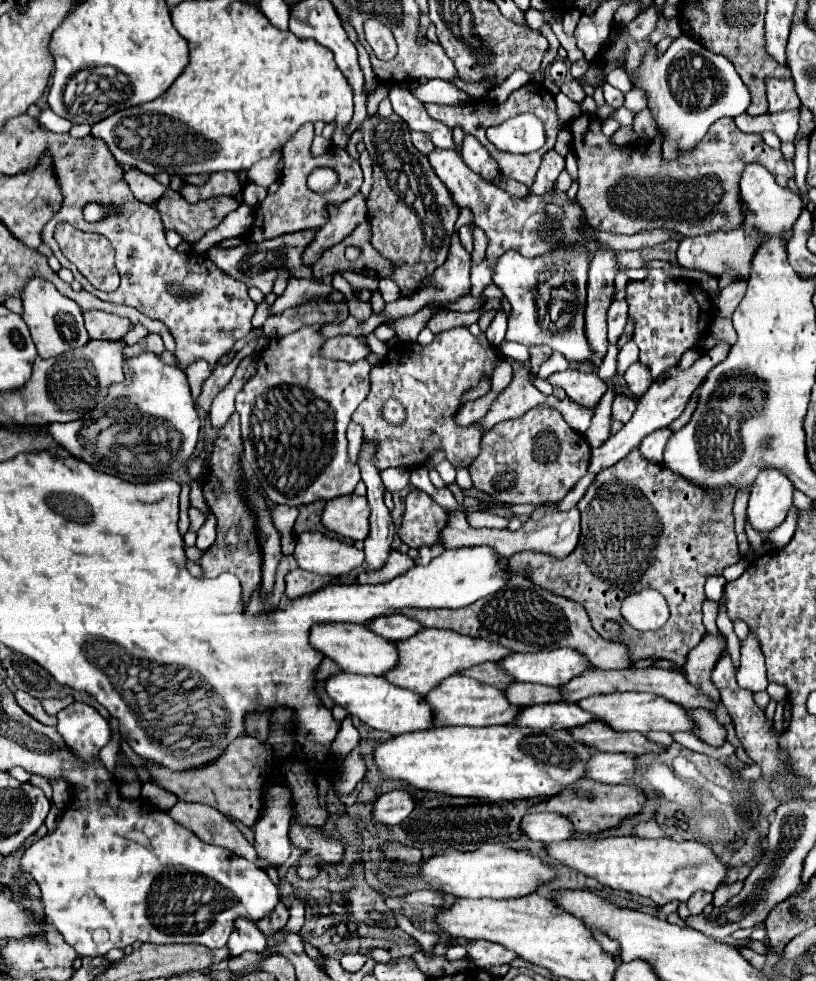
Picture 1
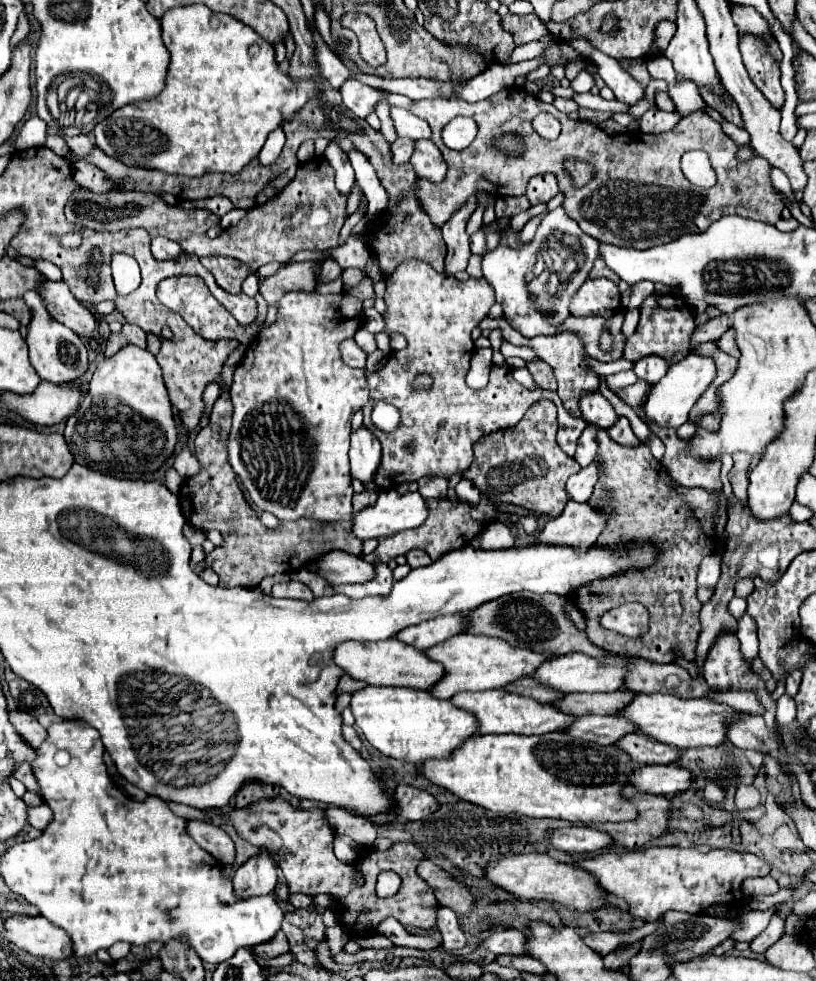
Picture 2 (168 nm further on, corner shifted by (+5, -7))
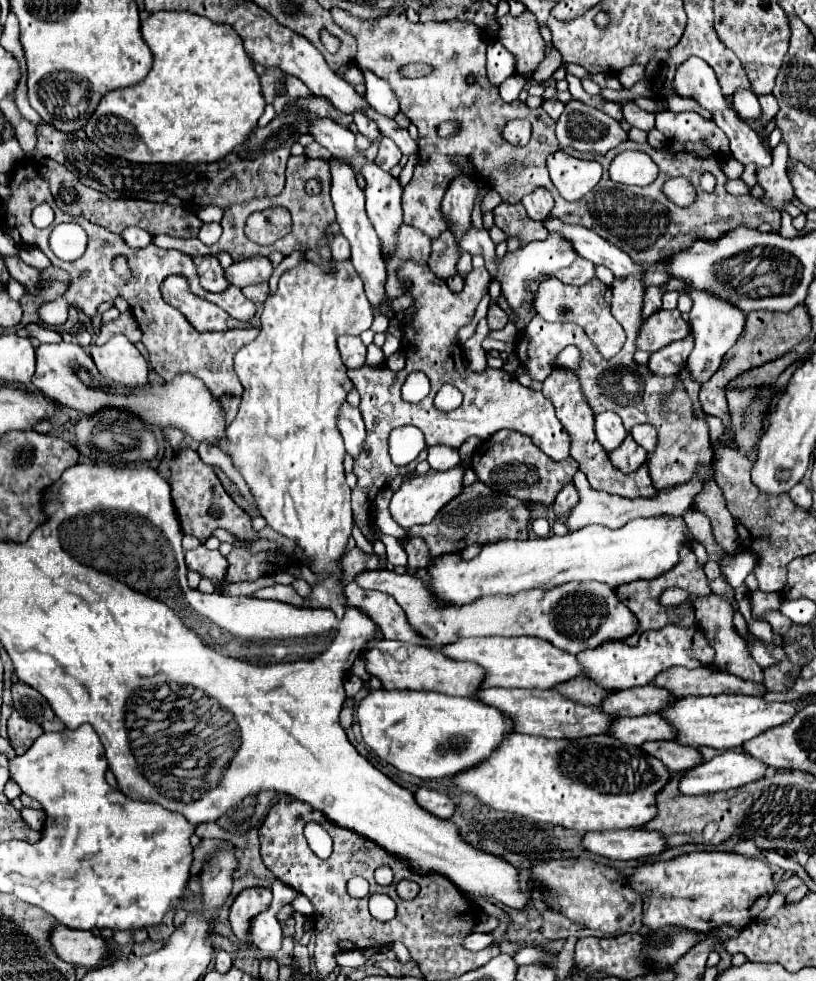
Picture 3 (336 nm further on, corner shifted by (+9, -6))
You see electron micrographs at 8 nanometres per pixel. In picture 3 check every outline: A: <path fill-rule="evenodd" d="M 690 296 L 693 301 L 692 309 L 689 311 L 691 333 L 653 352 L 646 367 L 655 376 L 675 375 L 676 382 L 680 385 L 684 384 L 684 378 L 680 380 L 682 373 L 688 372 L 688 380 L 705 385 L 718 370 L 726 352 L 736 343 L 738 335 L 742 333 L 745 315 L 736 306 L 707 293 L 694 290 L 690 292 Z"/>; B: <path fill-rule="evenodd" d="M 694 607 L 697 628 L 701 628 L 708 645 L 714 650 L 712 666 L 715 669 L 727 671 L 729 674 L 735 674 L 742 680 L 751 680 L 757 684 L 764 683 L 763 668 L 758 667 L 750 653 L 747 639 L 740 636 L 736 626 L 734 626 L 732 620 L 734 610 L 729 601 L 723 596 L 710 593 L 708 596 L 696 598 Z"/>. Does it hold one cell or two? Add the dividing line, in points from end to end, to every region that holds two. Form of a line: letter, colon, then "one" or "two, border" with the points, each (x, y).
A: two, border (692, 332), (694, 336), (693, 348), (682, 363), (681, 370), (675, 375)
B: one

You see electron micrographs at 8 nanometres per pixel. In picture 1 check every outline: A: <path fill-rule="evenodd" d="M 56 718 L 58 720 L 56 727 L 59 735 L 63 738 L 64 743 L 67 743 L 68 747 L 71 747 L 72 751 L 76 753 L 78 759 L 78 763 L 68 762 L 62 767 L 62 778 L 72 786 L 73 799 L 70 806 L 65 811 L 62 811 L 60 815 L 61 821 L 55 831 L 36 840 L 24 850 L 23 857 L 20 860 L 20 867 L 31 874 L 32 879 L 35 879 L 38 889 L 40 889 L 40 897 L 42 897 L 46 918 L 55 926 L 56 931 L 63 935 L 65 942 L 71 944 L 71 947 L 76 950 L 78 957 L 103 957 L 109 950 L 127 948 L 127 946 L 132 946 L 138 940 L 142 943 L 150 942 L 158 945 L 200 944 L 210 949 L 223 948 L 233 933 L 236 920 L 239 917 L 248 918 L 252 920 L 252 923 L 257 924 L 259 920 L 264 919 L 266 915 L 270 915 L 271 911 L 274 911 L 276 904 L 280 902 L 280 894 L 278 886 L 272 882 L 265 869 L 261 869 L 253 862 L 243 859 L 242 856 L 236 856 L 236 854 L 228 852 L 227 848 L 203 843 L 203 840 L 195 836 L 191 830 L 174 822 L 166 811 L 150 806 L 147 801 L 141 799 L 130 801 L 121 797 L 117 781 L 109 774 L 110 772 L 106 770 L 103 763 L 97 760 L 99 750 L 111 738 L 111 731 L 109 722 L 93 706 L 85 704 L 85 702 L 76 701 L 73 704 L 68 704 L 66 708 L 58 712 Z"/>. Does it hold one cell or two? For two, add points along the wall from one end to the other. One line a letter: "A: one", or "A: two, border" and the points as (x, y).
A: one

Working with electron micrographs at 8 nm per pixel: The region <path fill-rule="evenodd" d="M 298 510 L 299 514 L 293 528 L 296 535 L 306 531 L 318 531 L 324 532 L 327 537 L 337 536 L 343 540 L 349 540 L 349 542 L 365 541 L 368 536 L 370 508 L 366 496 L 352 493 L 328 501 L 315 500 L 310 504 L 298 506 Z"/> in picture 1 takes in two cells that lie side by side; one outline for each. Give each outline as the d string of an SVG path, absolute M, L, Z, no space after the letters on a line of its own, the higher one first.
M355 493L340 496L326 501L321 515L322 526L327 531L334 532L338 538L354 542L358 540L365 541L369 533L370 508L366 496L360 496Z
M320 499L310 504L298 506L299 514L293 528L296 535L306 531L318 531L324 532L327 537L336 537L334 532L327 531L327 529L322 526L321 515L325 504L326 501Z

